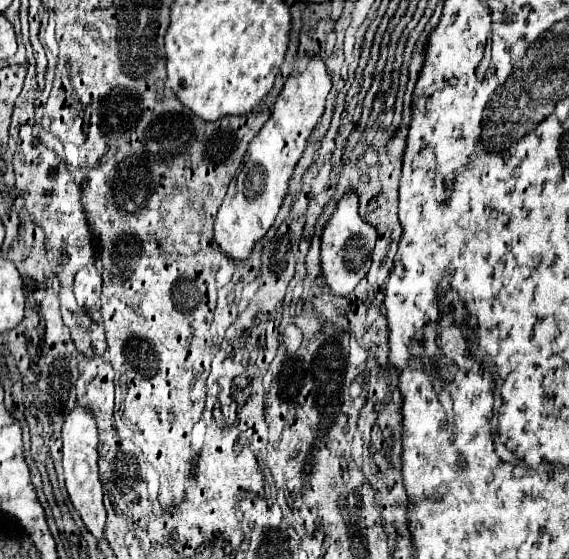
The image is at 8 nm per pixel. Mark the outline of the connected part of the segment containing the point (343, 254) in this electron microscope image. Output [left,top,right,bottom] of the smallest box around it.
[321,189,377,295]

